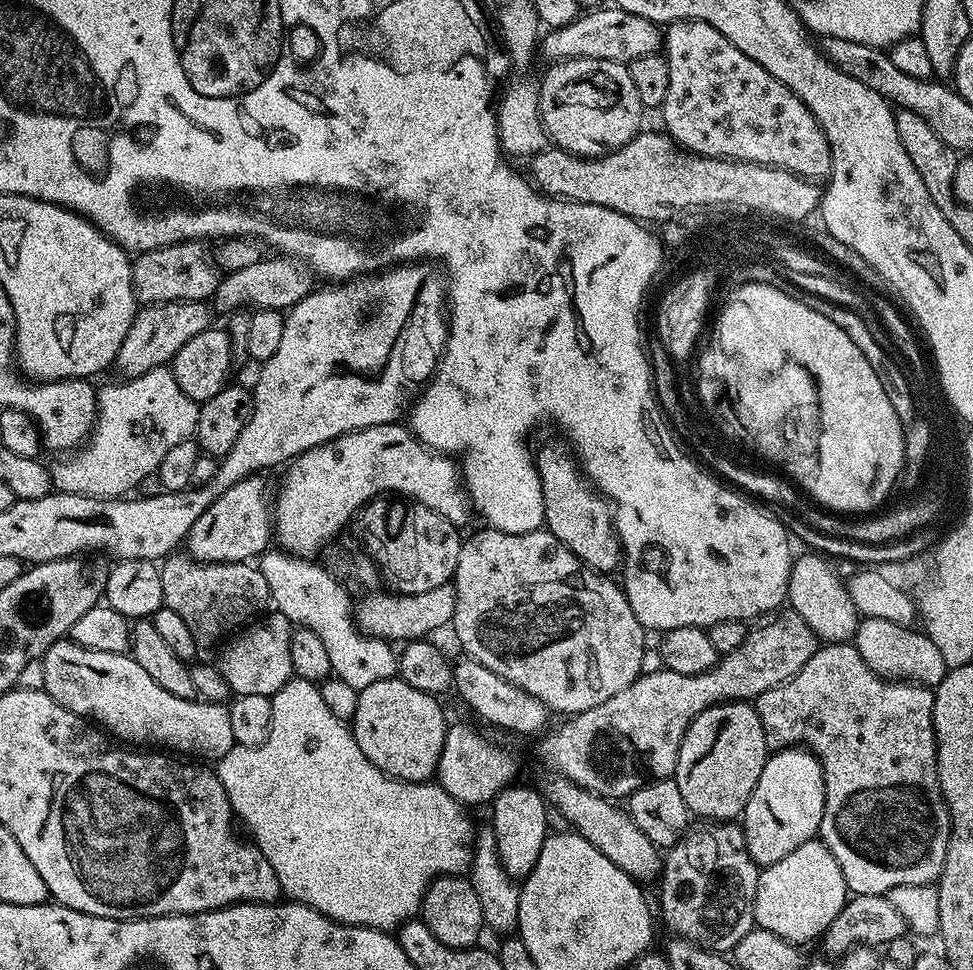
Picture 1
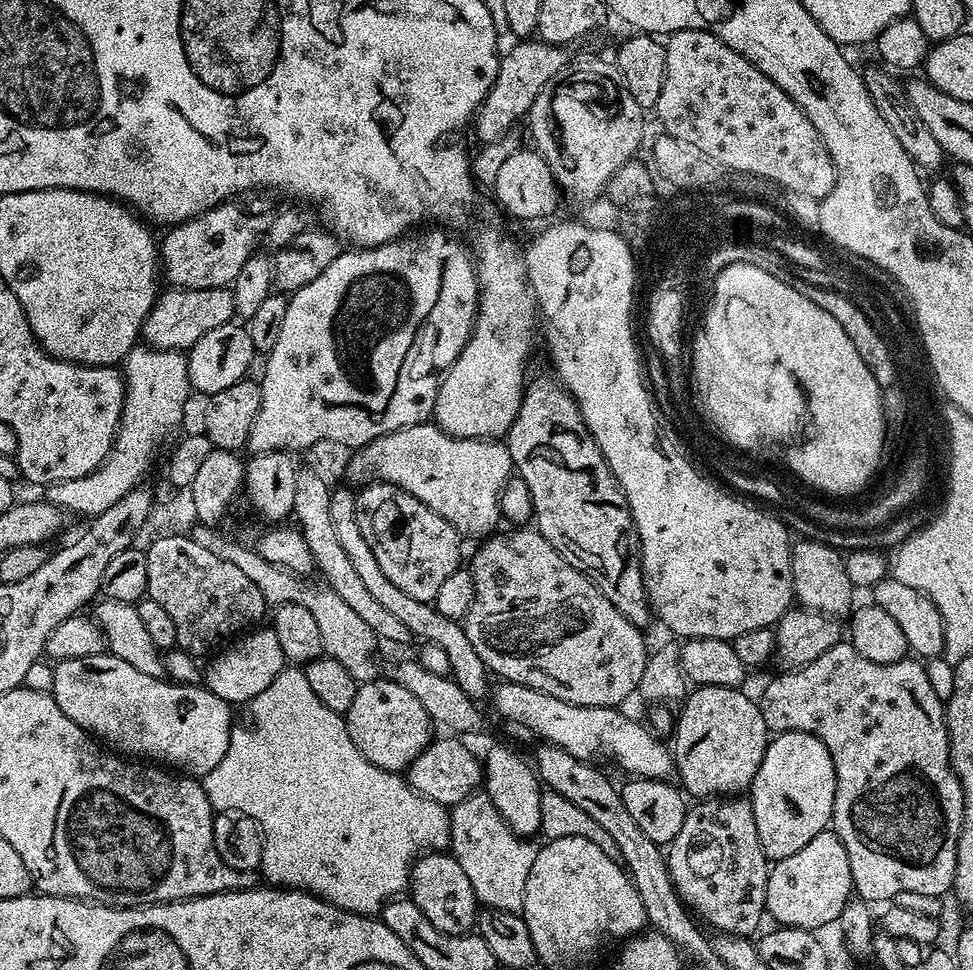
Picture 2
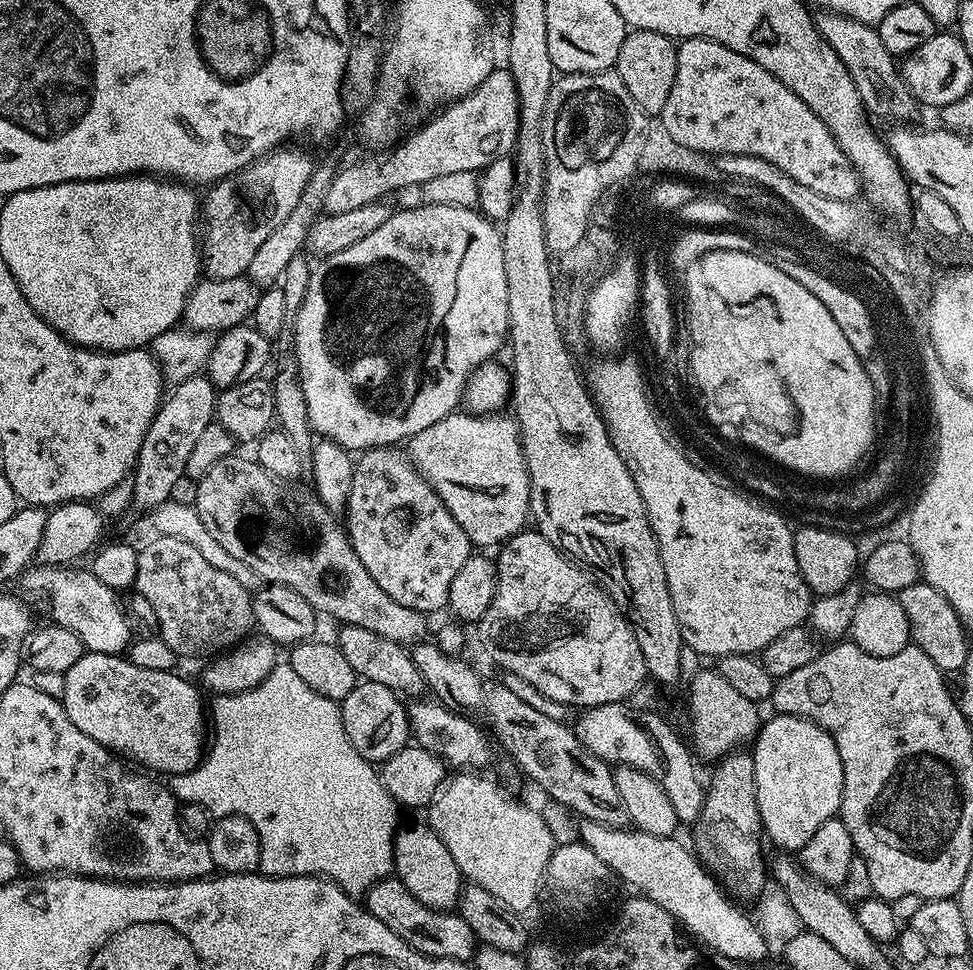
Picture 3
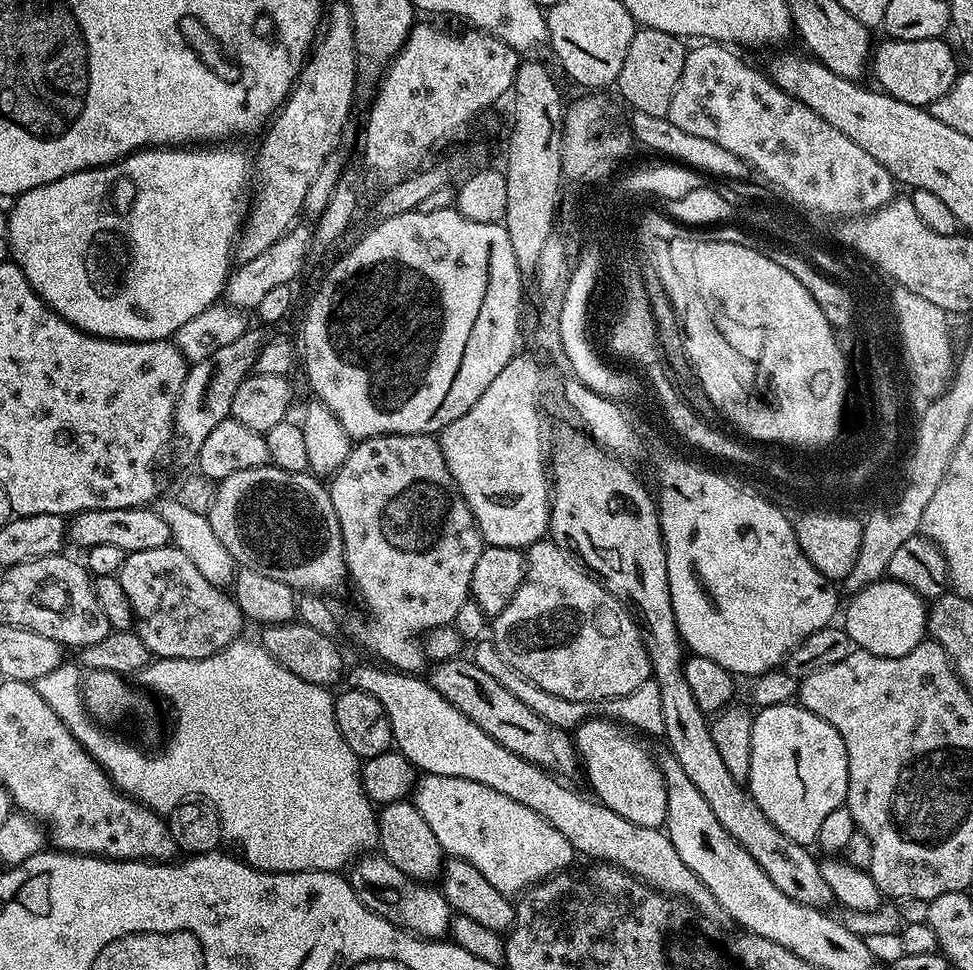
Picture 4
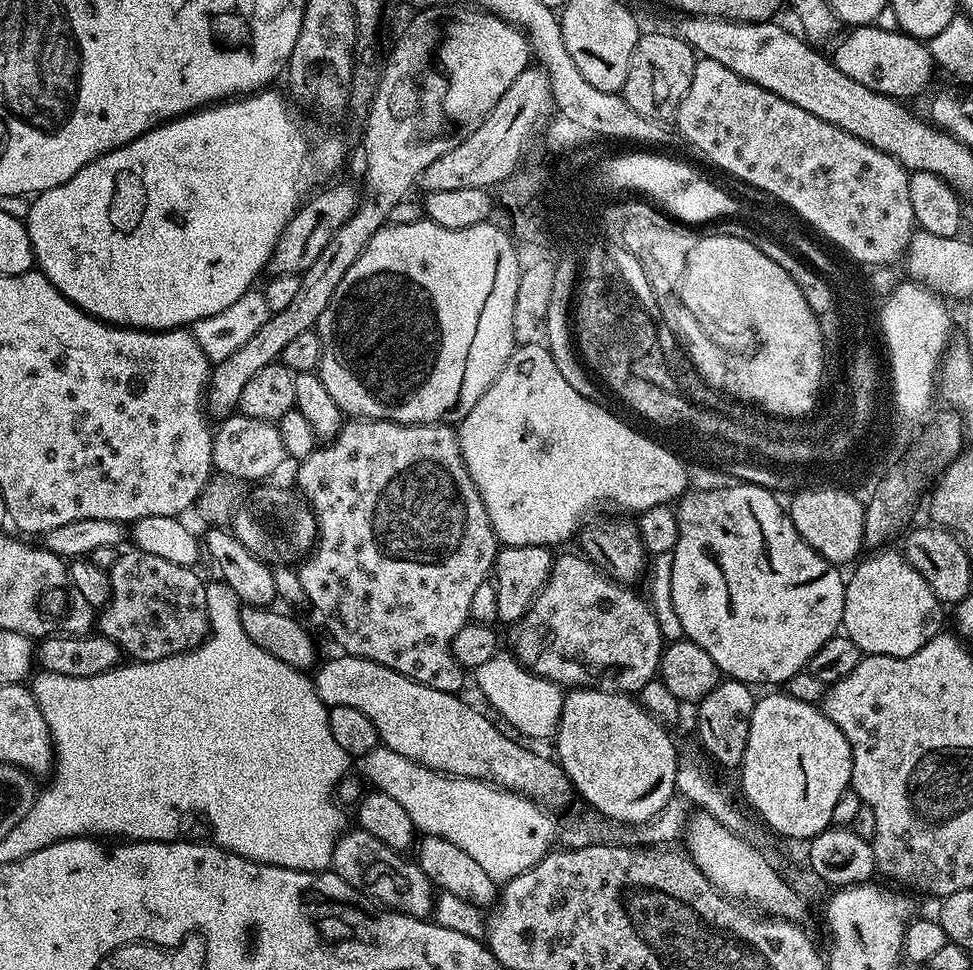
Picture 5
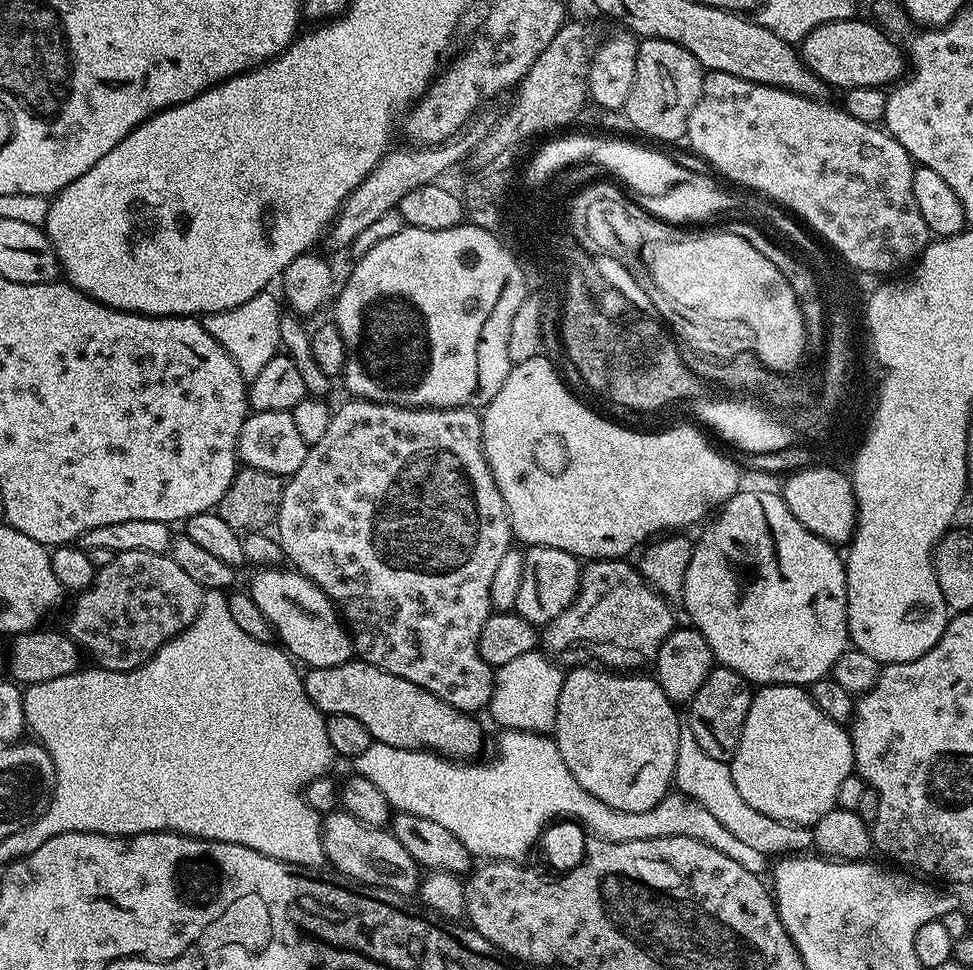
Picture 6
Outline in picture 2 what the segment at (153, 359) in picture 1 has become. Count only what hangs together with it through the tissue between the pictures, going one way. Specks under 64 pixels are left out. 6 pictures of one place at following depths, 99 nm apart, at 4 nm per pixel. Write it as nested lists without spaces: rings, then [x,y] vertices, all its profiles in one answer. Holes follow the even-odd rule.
[[[169,287],[167,291],[161,291],[157,295],[156,303],[144,320],[142,340],[147,347],[167,352],[184,352],[192,348],[194,342],[202,338],[202,334],[210,334],[214,326],[233,323],[236,316],[231,287],[210,290]]]

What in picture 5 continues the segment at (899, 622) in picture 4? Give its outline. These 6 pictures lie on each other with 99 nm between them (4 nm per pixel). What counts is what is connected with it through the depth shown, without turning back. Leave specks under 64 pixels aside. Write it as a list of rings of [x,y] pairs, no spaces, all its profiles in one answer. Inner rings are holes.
[[[892,550],[873,551],[851,569],[852,577],[849,575],[844,585],[842,632],[860,647],[861,653],[902,658],[922,650],[942,631],[945,609],[903,551],[888,551]]]

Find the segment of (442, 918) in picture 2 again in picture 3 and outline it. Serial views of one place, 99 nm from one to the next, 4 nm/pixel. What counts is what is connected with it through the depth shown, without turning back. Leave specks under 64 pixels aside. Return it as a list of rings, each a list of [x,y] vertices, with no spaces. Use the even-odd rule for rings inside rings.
[[[427,826],[408,828],[397,831],[392,855],[392,867],[395,875],[422,902],[422,906],[430,906],[439,912],[451,912],[459,905],[460,892],[466,883],[464,875],[458,870],[458,862],[450,850],[442,843],[442,838],[434,834]]]

